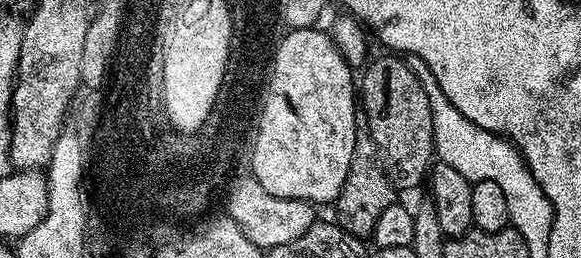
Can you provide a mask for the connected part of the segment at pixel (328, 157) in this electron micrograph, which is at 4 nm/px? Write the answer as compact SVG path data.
M312 28L310 30L291 30L280 40L279 46L274 52L273 61L269 73L269 81L265 87L265 97L261 103L261 119L263 125L257 132L254 148L252 148L252 158L250 173L260 182L261 188L271 193L275 197L292 198L293 200L305 201L312 204L319 202L334 203L338 198L341 188L345 184L345 176L349 176L349 160L353 160L353 148L355 147L355 132L357 121L355 122L355 110L357 114L357 78L353 75L352 67L348 66L347 61L341 56L335 43L331 41L326 33L322 34L322 29Z

